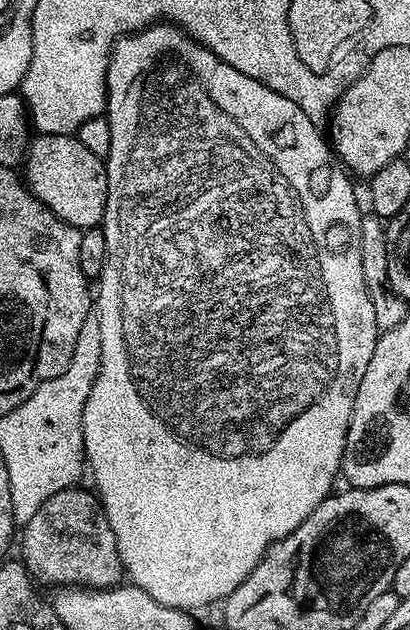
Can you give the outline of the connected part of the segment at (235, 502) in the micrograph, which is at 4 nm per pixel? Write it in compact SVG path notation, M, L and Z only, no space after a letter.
M156 22L156 23L154 23L154 24L152 24L152 25L151 25L151 27L149 27L149 28L143 28L143 29L141 29L141 30L140 30L140 32L129 32L129 33L127 33L127 35L125 35L125 36L120 36L120 37L119 37L119 39L118 39L118 40L116 40L116 42L115 42L115 45L114 45L114 46L112 46L112 48L111 48L111 57L110 57L110 58L109 58L109 62L108 62L108 63L107 63L107 106L106 106L106 109L105 109L105 115L106 115L106 118L107 118L107 121L108 121L108 122L109 122L109 131L111 131L111 133L113 133L113 146L109 146L109 154L108 154L108 155L107 155L107 156L106 156L106 157L105 157L105 163L106 163L106 166L107 166L107 205L106 205L106 206L105 206L105 214L104 214L104 215L103 215L103 223L102 223L102 225L101 225L101 227L102 227L102 229L103 229L103 233L104 233L104 234L105 234L105 246L106 246L106 247L107 247L107 261L106 261L106 262L105 262L105 266L104 266L104 267L103 267L103 273L101 273L101 275L100 275L100 276L99 276L99 278L98 278L98 281L97 281L97 287L99 287L99 292L98 292L98 288L97 288L97 315L98 315L98 317L99 317L99 325L100 325L100 326L101 326L101 366L100 366L100 367L99 367L99 372L98 372L98 373L97 373L97 375L95 375L95 385L94 385L94 386L93 386L93 390L89 390L89 398L88 398L88 399L87 399L87 401L86 401L86 402L85 402L85 410L84 410L84 411L83 411L83 455L84 455L84 457L85 457L85 460L86 460L86 463L87 463L87 464L88 464L88 465L89 465L89 476L90 476L90 472L91 472L91 476L92 476L92 478L93 478L93 479L95 479L95 485L93 485L93 488L94 488L94 491L95 491L95 492L96 492L96 493L97 493L97 495L98 495L98 498L99 498L99 502L100 502L100 505L101 505L101 507L102 507L102 510L103 510L103 512L104 512L104 513L105 513L105 514L106 514L106 516L107 516L107 521L108 521L108 522L109 522L109 526L110 526L110 527L111 527L111 529L112 529L112 530L113 530L113 534L114 534L114 535L115 535L115 537L116 537L116 538L117 538L117 550L118 550L118 551L119 551L119 557L120 557L120 558L121 558L121 562L122 562L122 563L123 563L123 571L124 571L124 573L126 573L126 575L127 575L127 576L128 576L128 577L129 577L129 580L130 580L130 583L133 583L133 584L135 584L135 585L136 585L136 586L137 586L137 587L139 587L139 588L140 588L140 589L141 589L141 590L145 590L145 594L149 594L149 595L150 595L150 596L152 596L152 597L153 597L153 598L157 598L157 602L158 602L158 603L159 603L159 604L164 604L164 605L165 605L165 606L173 606L173 607L174 607L174 608L186 608L186 609L188 609L188 610L196 610L196 609L195 609L195 608L203 608L203 607L205 607L205 606L206 606L206 604L211 604L211 603L213 603L213 602L214 602L214 600L216 600L216 602L222 602L222 601L224 601L224 600L226 600L226 598L227 598L227 596L228 596L228 595L229 595L229 594L233 594L233 590L237 590L237 586L241 586L241 582L245 582L245 578L249 578L249 574L250 574L250 573L251 573L251 571L252 571L252 570L254 570L254 569L255 569L255 567L256 567L256 566L257 566L257 565L259 565L259 559L260 559L260 558L262 558L262 556L264 556L264 555L265 555L265 554L266 554L266 553L267 553L267 549L268 549L268 548L270 548L270 547L271 547L271 545L273 545L273 544L275 544L275 543L276 543L276 542L277 542L277 541L279 541L279 540L283 540L283 539L284 539L284 538L286 538L286 536L288 536L288 534L289 534L289 533L291 533L291 532L292 532L292 531L293 531L293 530L297 530L297 526L301 526L301 522L305 522L305 518L309 518L309 514L313 514L313 510L317 510L317 506L318 506L318 505L319 505L319 503L321 503L321 501L323 501L323 500L324 500L324 499L325 499L325 498L326 498L326 497L327 497L327 496L330 496L330 495L332 495L332 492L333 492L333 487L332 487L332 488L331 488L331 483L333 483L333 482L334 482L334 480L335 480L335 476L336 476L336 480L337 480L337 477L338 477L338 476L339 476L339 475L340 475L340 472L341 472L341 465L342 465L342 462L343 462L343 451L344 451L344 450L345 450L345 442L346 442L346 441L347 441L347 431L348 431L348 430L349 430L349 422L350 422L350 421L351 421L351 415L352 415L352 414L353 414L353 402L354 402L354 401L355 401L355 399L356 399L356 398L357 398L357 390L358 390L358 389L359 389L359 387L360 387L360 386L361 386L361 378L365 378L365 369L366 369L366 368L367 368L367 367L369 367L369 358L373 358L373 350L374 350L374 349L375 349L375 347L376 347L376 346L377 346L377 342L378 342L378 341L379 341L379 338L380 338L380 335L381 335L381 333L380 333L380 330L379 330L379 327L378 327L378 326L377 326L377 314L373 314L373 302L369 302L369 294L368 294L368 293L367 293L367 291L366 291L366 290L365 290L365 274L361 274L361 222L362 222L362 221L363 221L363 218L364 218L364 213L363 213L363 212L362 212L362 211L360 211L360 212L359 212L359 200L358 200L358 198L357 198L357 197L355 197L355 188L354 188L354 186L353 186L353 185L351 185L351 180L352 180L352 177L351 177L351 176L350 176L350 175L348 175L348 173L347 173L347 172L346 172L346 171L345 171L345 169L344 169L344 167L343 167L343 165L342 165L342 163L340 163L340 161L339 161L339 160L338 160L338 159L337 159L337 157L336 157L336 155L335 155L335 153L334 153L334 151L333 151L333 149L332 149L332 147L331 147L331 145L330 145L330 143L329 143L329 140L328 140L328 137L327 137L327 136L326 136L326 135L324 135L324 133L323 133L323 136L322 136L322 134L321 134L321 133L319 133L319 132L322 132L322 131L320 131L320 129L319 129L319 128L318 128L318 127L317 127L317 126L316 126L316 125L315 125L315 124L314 124L314 123L313 123L313 122L309 122L309 118L305 118L305 110L301 110L301 106L300 106L300 105L299 105L299 104L298 104L298 103L297 103L297 102L289 102L289 98L281 98L281 94L277 94L277 90L269 90L269 86L265 86L265 85L264 85L264 84L262 84L262 83L261 83L261 82L257 82L257 81L256 81L256 80L254 80L254 79L253 79L253 78L249 78L249 74L241 74L241 70L233 70L233 66L229 66L229 62L225 62L225 61L224 61L224 60L222 60L222 59L221 59L221 58L217 58L217 54L213 54L213 53L212 53L212 52L210 52L210 51L209 51L209 50L208 50L208 48L206 48L206 47L205 47L205 46L204 46L204 45L203 45L203 44L199 44L199 43L198 43L198 42L197 42L197 41L196 41L196 40L195 40L195 39L194 39L194 38L193 38L193 37L191 37L191 36L189 36L189 35L187 35L187 33L186 33L186 32L184 32L184 31L183 31L183 29L182 29L182 28L180 28L180 27L178 27L178 26L176 26L176 25L174 25L174 24L172 24L172 23L170 23L170 22Z

